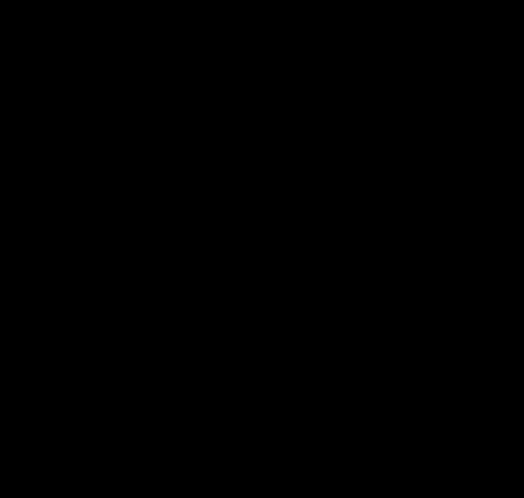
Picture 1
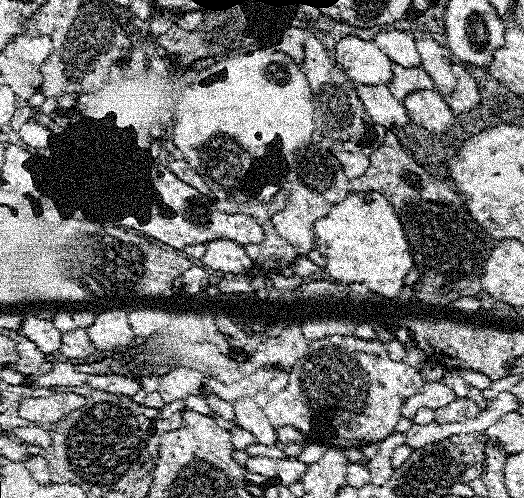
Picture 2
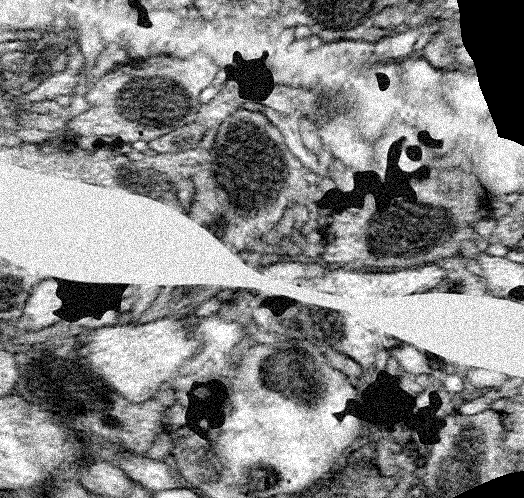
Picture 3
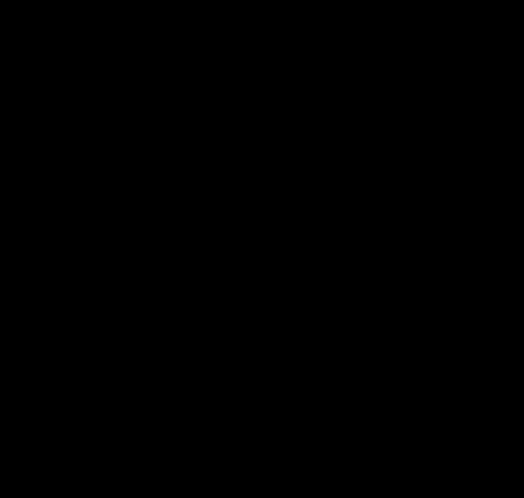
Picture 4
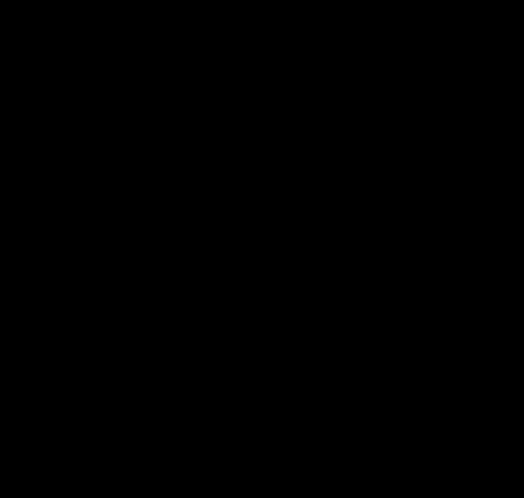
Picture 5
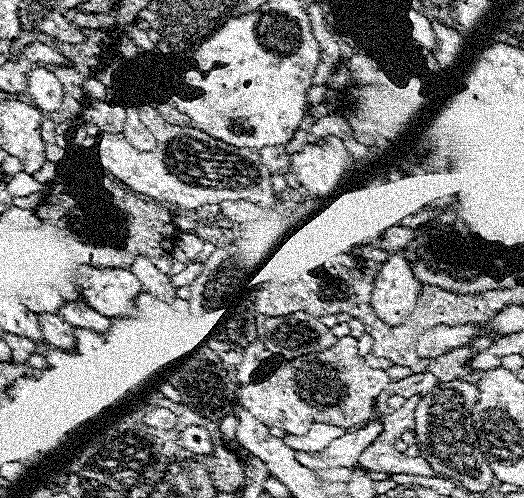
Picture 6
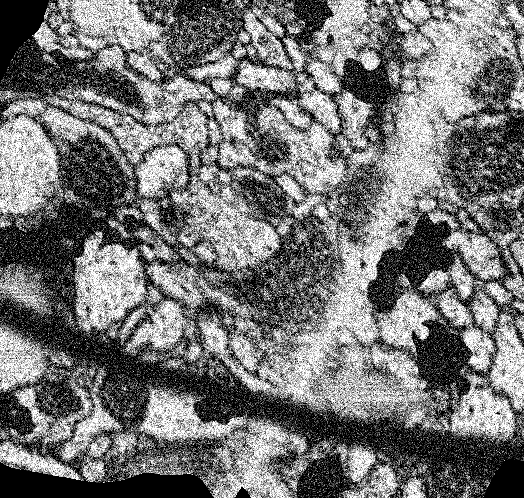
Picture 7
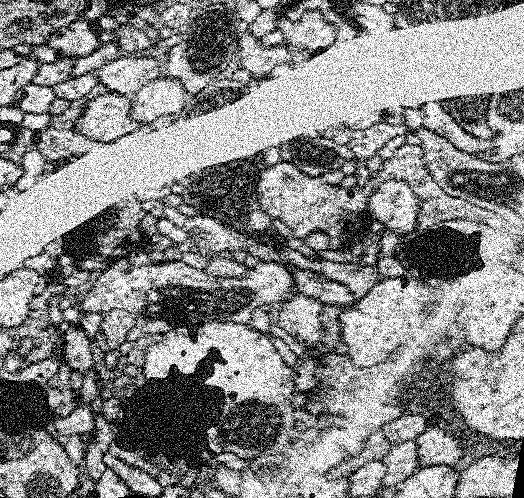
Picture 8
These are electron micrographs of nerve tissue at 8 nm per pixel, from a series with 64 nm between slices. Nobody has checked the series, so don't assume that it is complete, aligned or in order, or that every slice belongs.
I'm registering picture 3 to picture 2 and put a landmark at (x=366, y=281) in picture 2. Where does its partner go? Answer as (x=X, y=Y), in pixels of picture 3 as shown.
(x=136, y=327)

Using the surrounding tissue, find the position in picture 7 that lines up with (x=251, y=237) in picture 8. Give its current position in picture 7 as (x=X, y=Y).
(x=246, y=302)

